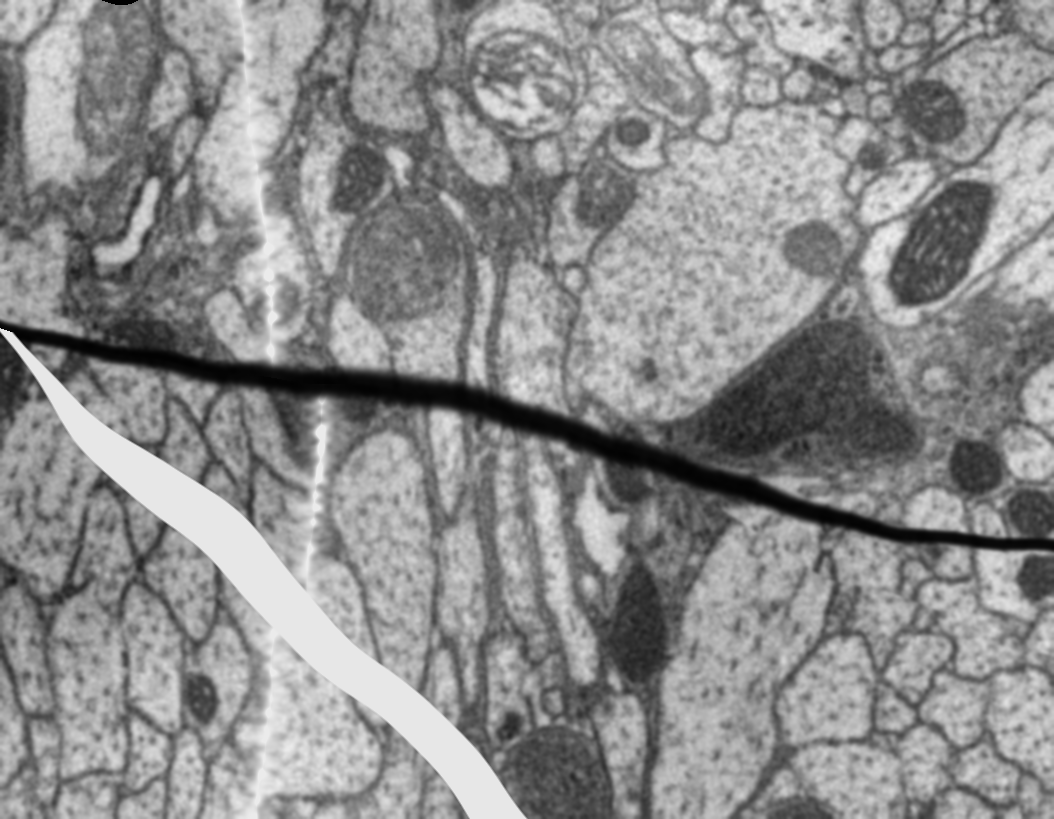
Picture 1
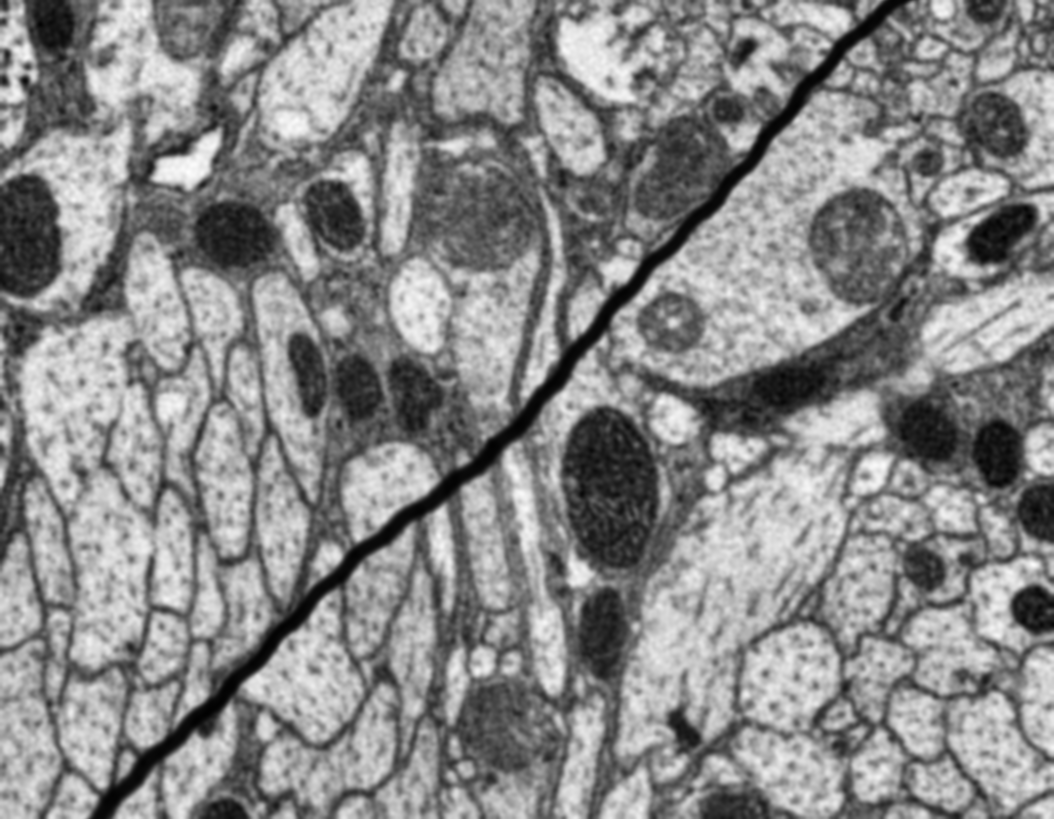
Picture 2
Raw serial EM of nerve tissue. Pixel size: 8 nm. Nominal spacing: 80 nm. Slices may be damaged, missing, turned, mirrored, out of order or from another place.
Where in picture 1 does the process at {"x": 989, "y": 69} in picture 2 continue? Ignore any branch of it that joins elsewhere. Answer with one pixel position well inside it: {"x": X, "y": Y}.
{"x": 951, "y": 14}

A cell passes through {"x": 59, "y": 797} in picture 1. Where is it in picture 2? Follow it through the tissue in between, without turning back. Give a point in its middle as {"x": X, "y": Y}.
{"x": 89, "y": 725}

